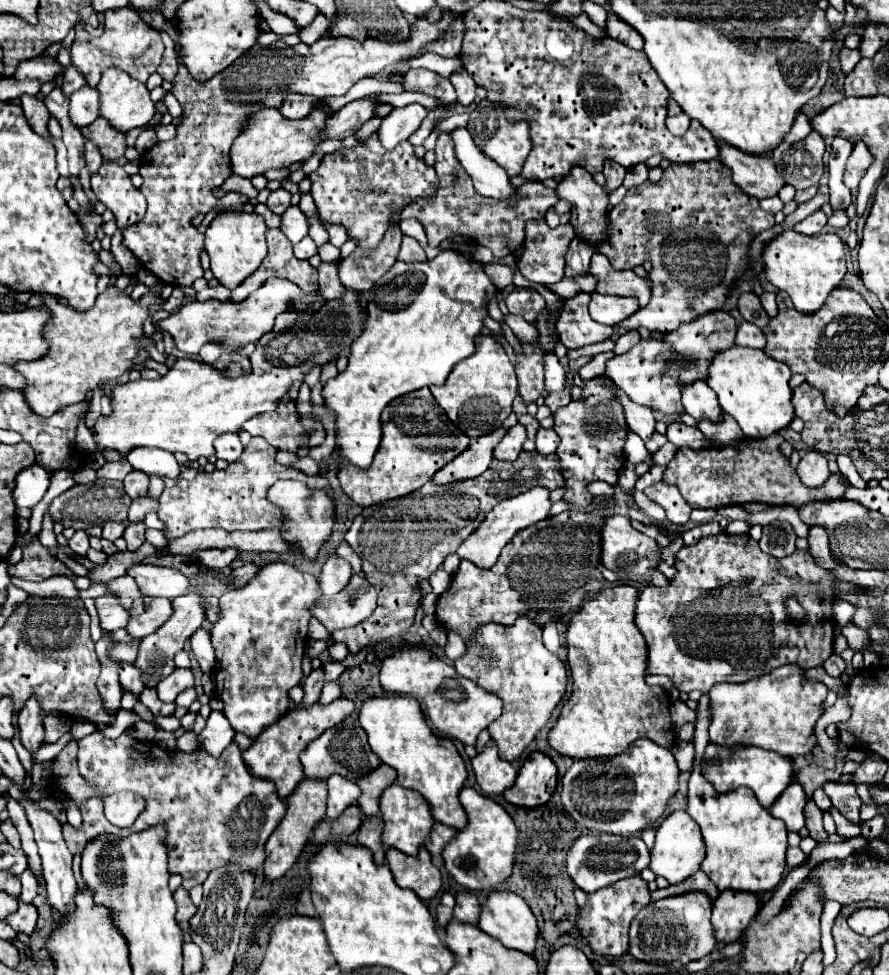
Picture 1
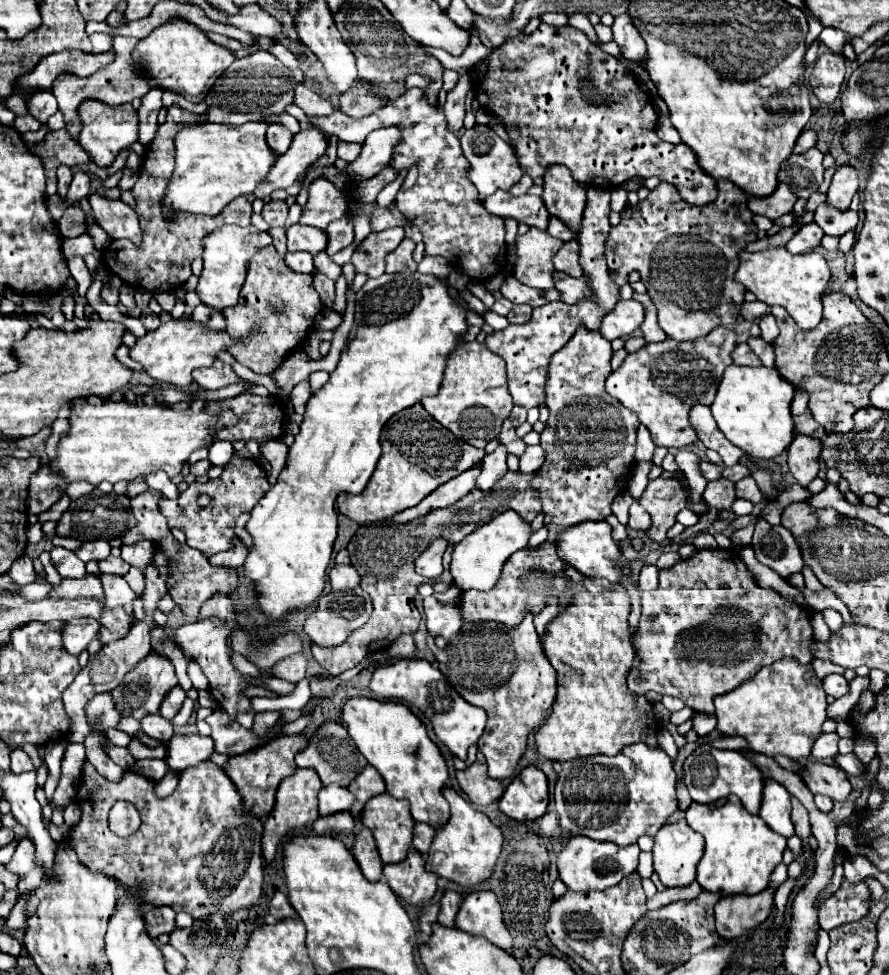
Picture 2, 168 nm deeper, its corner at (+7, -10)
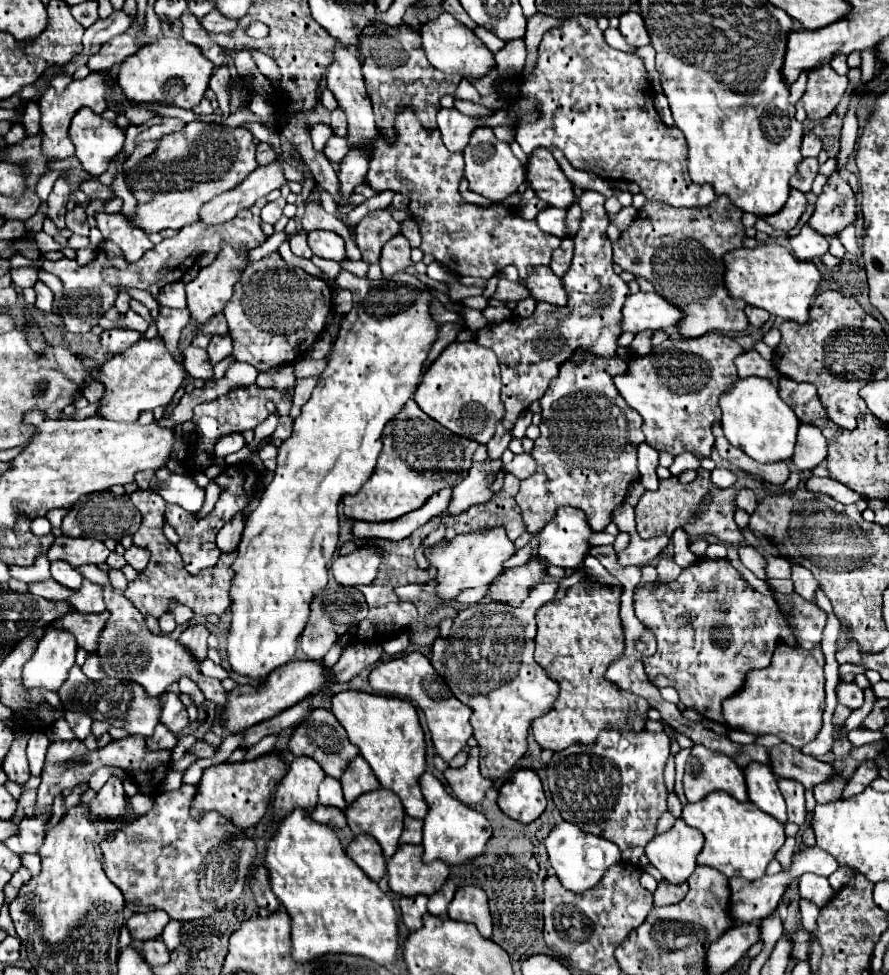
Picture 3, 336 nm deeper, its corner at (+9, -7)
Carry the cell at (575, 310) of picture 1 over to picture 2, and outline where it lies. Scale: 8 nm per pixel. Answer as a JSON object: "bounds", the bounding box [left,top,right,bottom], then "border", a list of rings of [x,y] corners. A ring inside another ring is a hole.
{"bounds":[532,329,640,527],"border":[[[580,329],[568,341],[564,349],[552,355],[548,365],[548,381],[546,381],[546,401],[544,405],[550,409],[550,417],[546,421],[546,429],[540,433],[540,445],[546,453],[544,465],[532,479],[532,489],[538,491],[544,511],[544,525],[560,525],[572,527],[578,521],[602,521],[612,515],[612,501],[614,497],[622,495],[628,489],[628,475],[634,467],[634,449],[636,449],[636,431],[640,421],[636,413],[628,411],[624,405],[614,401],[606,389],[604,381],[612,373],[610,359],[612,359],[610,341],[604,339],[598,331],[588,333]]]}

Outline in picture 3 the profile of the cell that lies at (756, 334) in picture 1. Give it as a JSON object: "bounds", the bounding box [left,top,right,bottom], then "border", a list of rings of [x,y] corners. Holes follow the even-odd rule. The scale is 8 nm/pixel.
{"bounds":[734,350,780,384],"border":[[[746,350],[740,356],[736,356],[734,360],[736,368],[738,368],[738,376],[746,378],[746,376],[762,376],[762,378],[770,378],[774,384],[778,384],[780,372],[772,366],[772,362],[764,360],[756,350]]]}

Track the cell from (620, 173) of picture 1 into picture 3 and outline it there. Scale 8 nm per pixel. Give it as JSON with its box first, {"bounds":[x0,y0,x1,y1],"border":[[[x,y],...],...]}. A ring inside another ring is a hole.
{"bounds":[476,190,630,430],"border":[[[586,190],[578,196],[582,208],[582,224],[574,238],[576,250],[570,270],[562,278],[568,292],[566,306],[554,306],[538,302],[530,318],[510,318],[500,324],[488,324],[476,334],[476,342],[496,352],[502,368],[502,402],[506,414],[502,424],[512,430],[518,416],[528,410],[534,400],[540,400],[550,380],[558,374],[558,366],[566,362],[574,350],[584,348],[598,356],[614,356],[616,340],[620,336],[622,304],[630,296],[626,282],[612,270],[612,244],[606,234],[608,212],[604,208],[606,196],[600,192]]]}

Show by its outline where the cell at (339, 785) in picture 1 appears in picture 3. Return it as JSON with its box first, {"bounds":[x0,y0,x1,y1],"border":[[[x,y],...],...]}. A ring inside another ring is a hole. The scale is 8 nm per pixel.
{"bounds":[318,776,346,810],"border":[[[326,776],[322,780],[322,784],[320,784],[320,792],[318,794],[320,794],[320,804],[324,804],[324,806],[336,806],[336,808],[342,808],[342,810],[346,808],[340,780]]]}

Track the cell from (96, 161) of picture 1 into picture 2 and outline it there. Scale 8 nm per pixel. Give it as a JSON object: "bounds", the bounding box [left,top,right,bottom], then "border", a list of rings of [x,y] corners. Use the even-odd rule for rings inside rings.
{"bounds":[68,173,90,203],"border":[[[74,173],[74,181],[68,189],[68,201],[74,203],[88,195],[90,195],[90,177],[86,173]]]}

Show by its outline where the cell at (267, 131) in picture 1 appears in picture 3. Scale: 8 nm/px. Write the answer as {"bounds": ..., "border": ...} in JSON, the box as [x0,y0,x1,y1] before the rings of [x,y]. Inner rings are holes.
{"bounds":[126,122,256,232],"border":[[[190,122],[184,130],[162,136],[154,154],[126,172],[126,182],[130,182],[130,190],[134,190],[132,194],[138,200],[132,224],[146,232],[160,232],[164,228],[180,230],[186,224],[194,224],[198,222],[198,210],[210,198],[240,186],[256,168],[256,144],[248,128]]]}

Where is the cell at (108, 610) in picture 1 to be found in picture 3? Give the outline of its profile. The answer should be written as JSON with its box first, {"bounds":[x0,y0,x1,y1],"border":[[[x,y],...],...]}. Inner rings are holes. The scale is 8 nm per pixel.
{"bounds":[22,624,78,690],"border":[[[48,624],[32,660],[28,660],[22,670],[24,686],[28,690],[30,688],[58,690],[68,678],[70,668],[74,666],[76,648],[78,646],[74,642],[74,634],[54,630],[54,626]]]}

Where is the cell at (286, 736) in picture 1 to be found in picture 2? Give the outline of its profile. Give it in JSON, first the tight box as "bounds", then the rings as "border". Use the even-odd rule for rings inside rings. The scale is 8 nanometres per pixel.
{"bounds":[222,735,308,819],"border":[[[282,735],[272,739],[268,745],[254,749],[252,753],[244,753],[244,757],[232,757],[228,763],[222,767],[222,771],[230,777],[230,781],[236,785],[236,791],[242,797],[242,807],[246,813],[252,813],[254,817],[262,819],[274,809],[274,795],[282,779],[292,775],[296,771],[294,767],[294,755],[304,749],[308,741],[302,735]]]}

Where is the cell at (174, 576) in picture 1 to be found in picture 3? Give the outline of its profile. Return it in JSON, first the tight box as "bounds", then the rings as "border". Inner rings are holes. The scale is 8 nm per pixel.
{"bounds":[68,582,106,612],"border":[[[82,582],[82,588],[68,598],[68,604],[78,612],[104,612],[106,604],[102,598],[102,586],[94,586],[94,582]]]}

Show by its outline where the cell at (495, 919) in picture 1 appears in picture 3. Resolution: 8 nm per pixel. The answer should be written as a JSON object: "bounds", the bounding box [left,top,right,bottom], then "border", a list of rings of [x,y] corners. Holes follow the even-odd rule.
{"bounds":[448,886,492,938],"border":[[[460,886],[448,906],[448,916],[458,922],[468,922],[478,928],[484,938],[492,936],[492,916],[488,896],[478,886]]]}

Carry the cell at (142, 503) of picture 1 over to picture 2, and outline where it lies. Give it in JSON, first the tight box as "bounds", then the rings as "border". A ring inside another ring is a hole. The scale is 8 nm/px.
{"bounds":[122,489,238,615],"border":[[[148,489],[146,493],[132,499],[132,513],[136,515],[138,525],[122,537],[122,543],[134,545],[138,541],[152,541],[154,549],[156,549],[154,565],[156,565],[158,573],[166,575],[164,581],[166,581],[168,593],[172,595],[176,605],[180,605],[184,609],[184,613],[198,615],[200,603],[208,601],[216,593],[222,593],[220,589],[236,589],[238,587],[238,573],[236,573],[236,569],[230,569],[230,567],[214,567],[208,563],[208,559],[200,551],[190,549],[188,545],[176,543],[176,539],[172,537],[172,533],[168,529],[168,523],[164,521],[162,513],[158,511],[160,497],[162,497],[162,493]]]}

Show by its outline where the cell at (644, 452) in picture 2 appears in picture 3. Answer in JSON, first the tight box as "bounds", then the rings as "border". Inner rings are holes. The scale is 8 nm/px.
{"bounds":[638,442,658,490],"border":[[[642,442],[638,446],[638,470],[642,476],[642,484],[648,490],[658,488],[658,476],[656,476],[656,466],[658,466],[658,450]]]}

